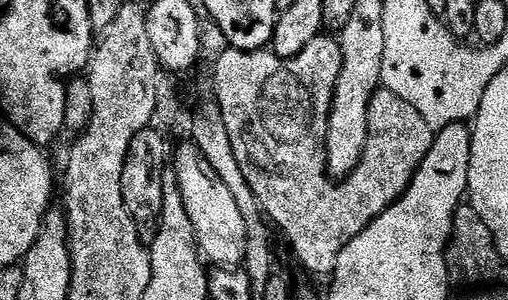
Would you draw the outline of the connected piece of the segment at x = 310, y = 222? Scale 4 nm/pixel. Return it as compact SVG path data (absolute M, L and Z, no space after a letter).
M320 35L312 42L308 42L308 46L304 46L304 50L300 50L300 54L296 54L287 60L275 59L273 61L274 64L264 65L259 72L254 69L254 64L250 61L253 59L249 55L242 54L237 58L239 60L234 64L234 84L238 89L235 90L234 96L217 97L216 100L217 106L224 118L224 126L228 126L228 138L232 138L232 150L236 154L236 162L240 162L240 170L244 170L244 178L248 178L248 186L252 186L252 194L256 194L256 198L262 206L265 219L275 229L278 227L290 239L290 248L294 251L295 258L312 275L329 277L334 271L338 256L344 250L344 246L348 242L352 242L352 238L359 236L377 216L384 214L384 210L392 207L408 190L408 186L412 182L412 178L416 174L420 162L424 162L424 154L428 154L428 150L432 150L432 142L436 135L435 129L430 128L428 122L424 122L424 117L409 102L404 102L404 98L392 94L387 88L379 87L372 98L370 109L368 110L370 137L366 140L362 161L358 163L352 175L345 177L341 182L335 182L326 170L326 135L328 134L328 126L330 125L330 107L334 101L336 82L340 78L340 66L342 65L341 43L333 35Z

